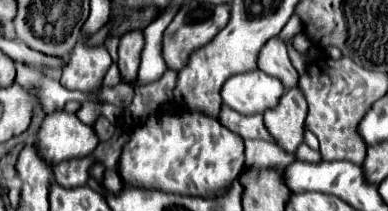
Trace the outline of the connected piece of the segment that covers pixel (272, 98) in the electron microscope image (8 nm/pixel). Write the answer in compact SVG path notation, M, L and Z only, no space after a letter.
M252 70L250 74L236 74L234 78L228 78L222 86L224 104L238 114L264 114L268 108L274 108L282 96L282 84L276 78L270 78L268 74L262 74L262 70Z

